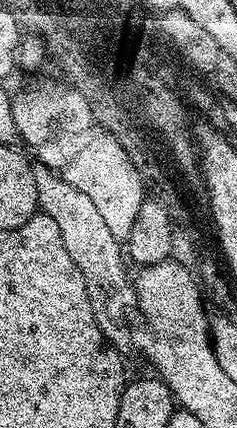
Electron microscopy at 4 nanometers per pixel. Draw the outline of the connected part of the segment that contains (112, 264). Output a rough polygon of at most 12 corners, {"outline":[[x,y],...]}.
{"outline":[[37,164],[39,212],[82,271],[105,341],[138,313],[121,238],[97,205]]}

